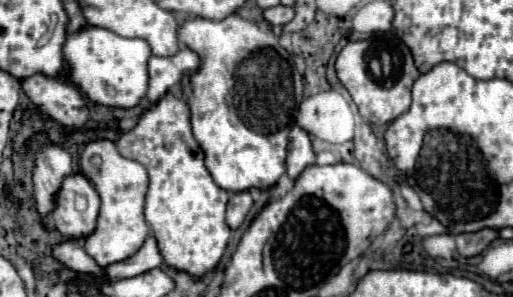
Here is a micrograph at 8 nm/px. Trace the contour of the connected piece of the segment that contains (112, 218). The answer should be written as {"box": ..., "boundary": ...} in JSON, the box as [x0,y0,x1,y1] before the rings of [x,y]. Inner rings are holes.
{"box":[79,140,149,268],"boundary":[[[109,140],[89,142],[81,154],[79,168],[81,168],[81,174],[93,184],[93,188],[101,196],[97,228],[93,230],[93,234],[85,238],[85,252],[89,252],[89,256],[93,256],[93,260],[101,264],[101,268],[105,268],[113,262],[121,262],[133,256],[149,236],[149,224],[143,216],[145,192],[149,186],[147,170],[139,162],[123,158],[117,152],[115,144]],[[93,156],[99,156],[101,164],[93,164],[91,162]]]}

